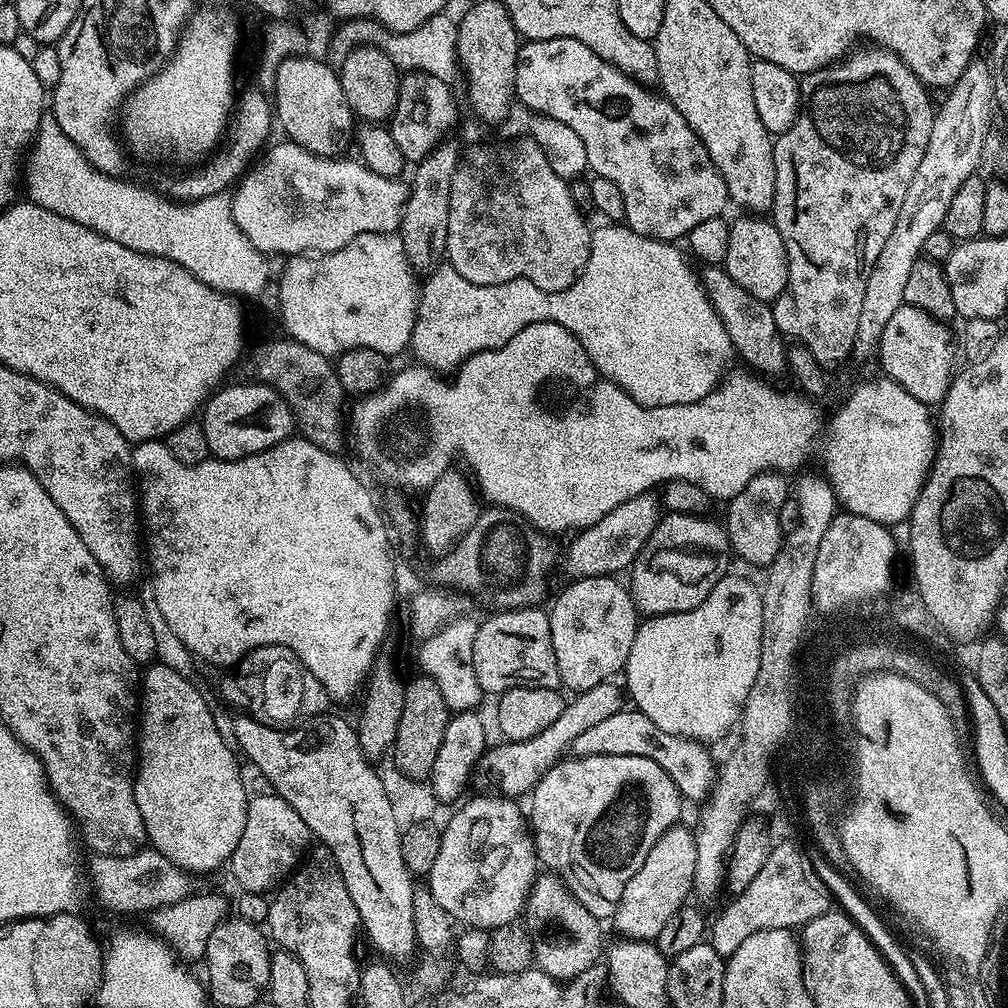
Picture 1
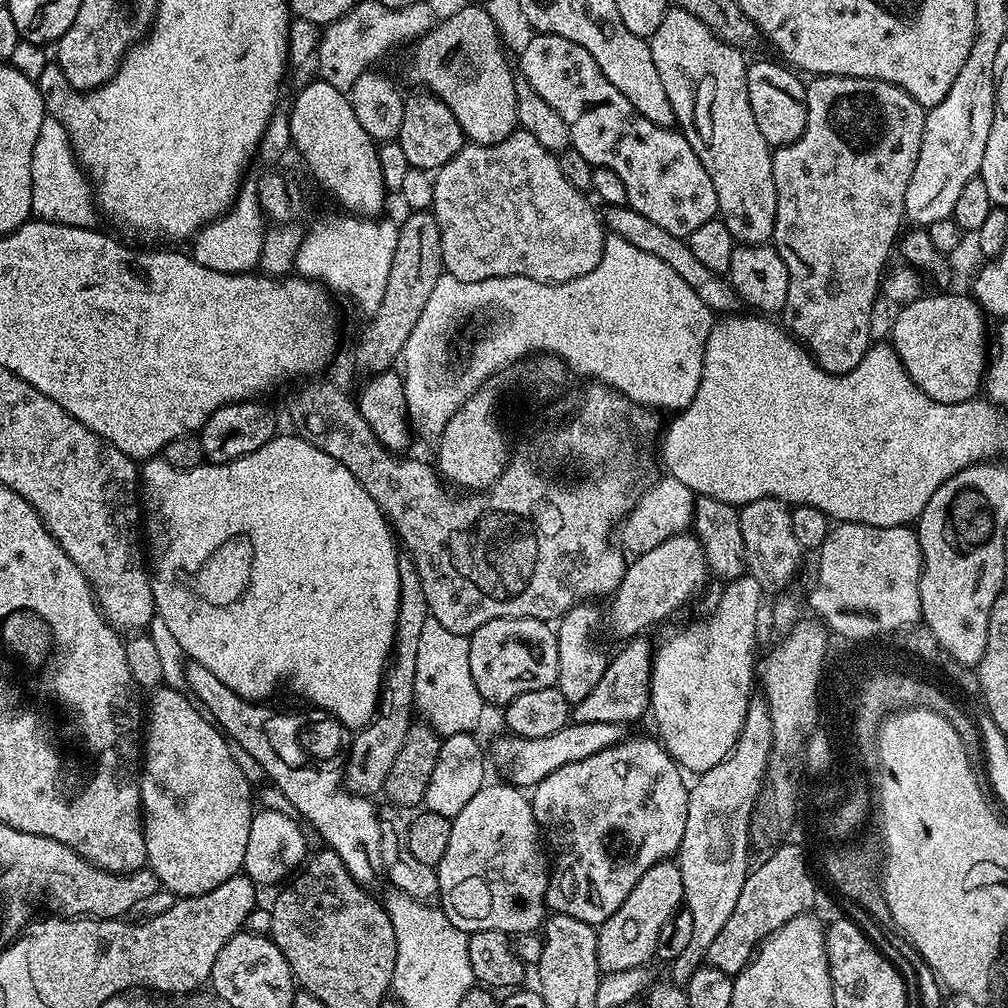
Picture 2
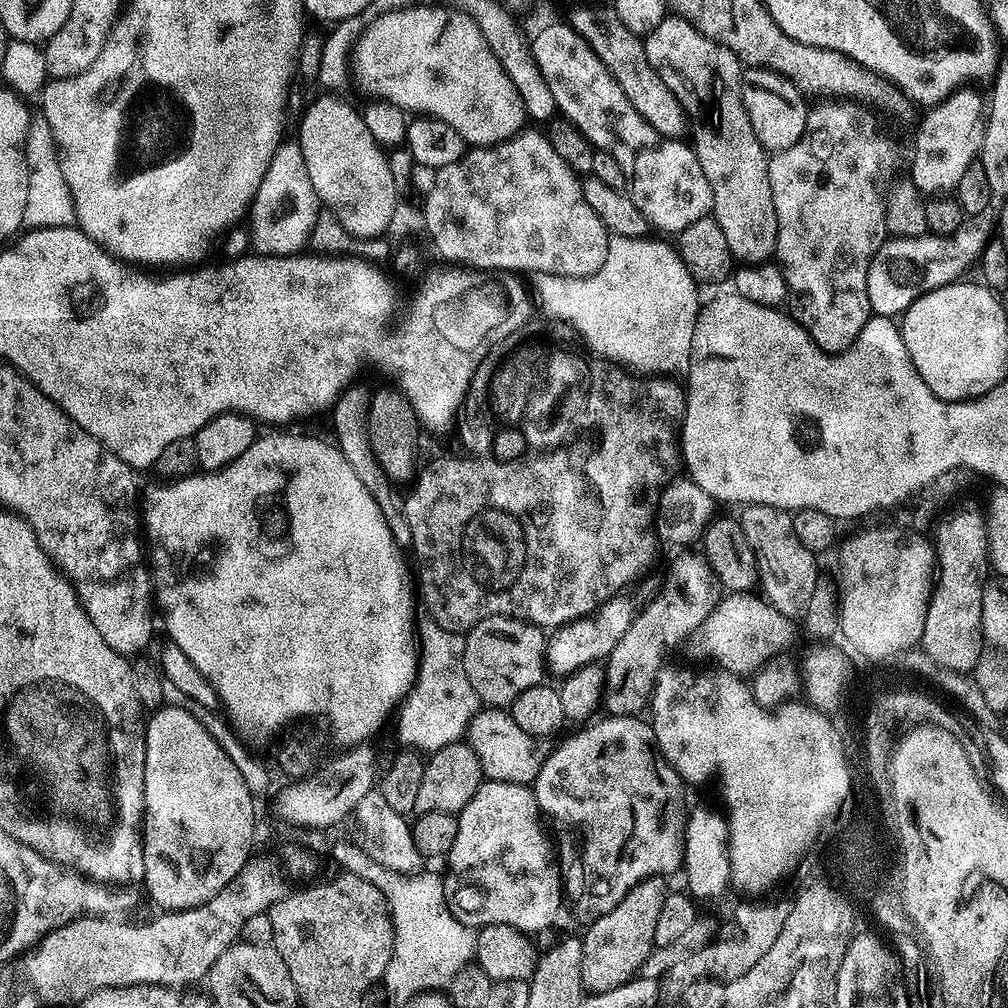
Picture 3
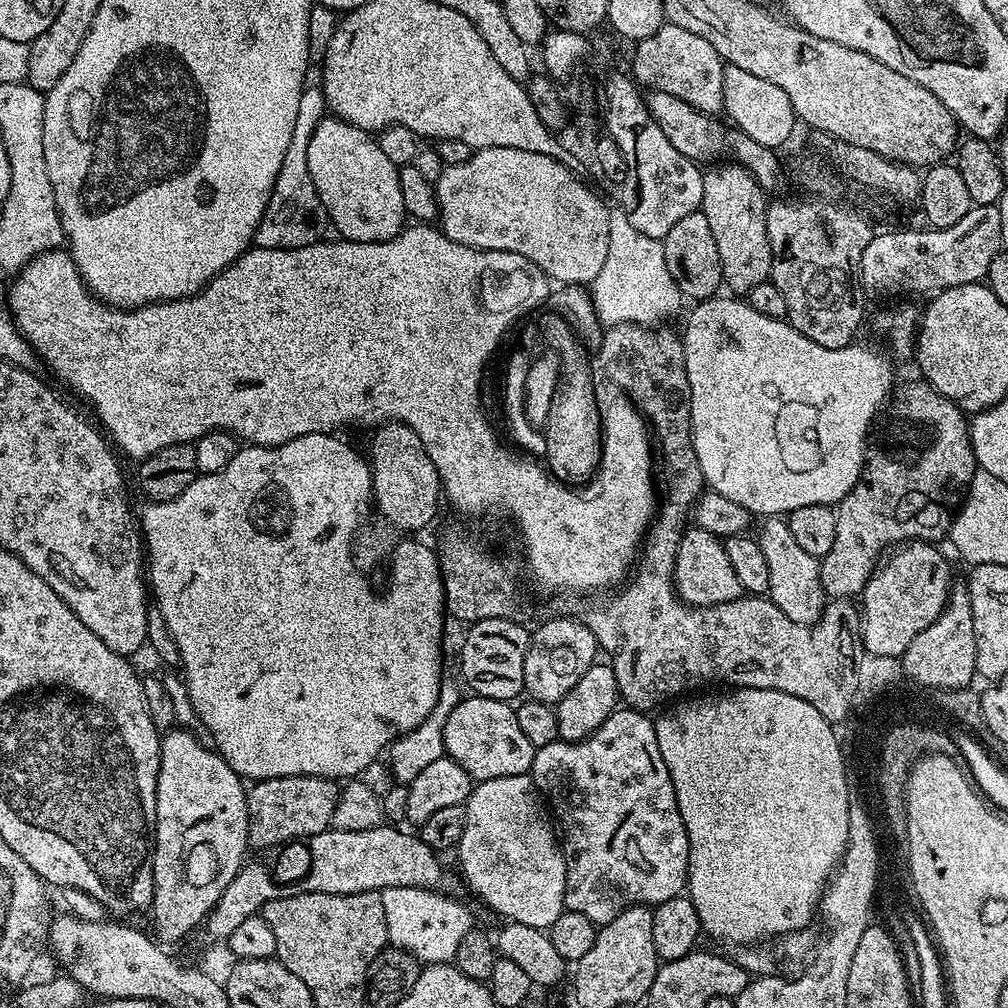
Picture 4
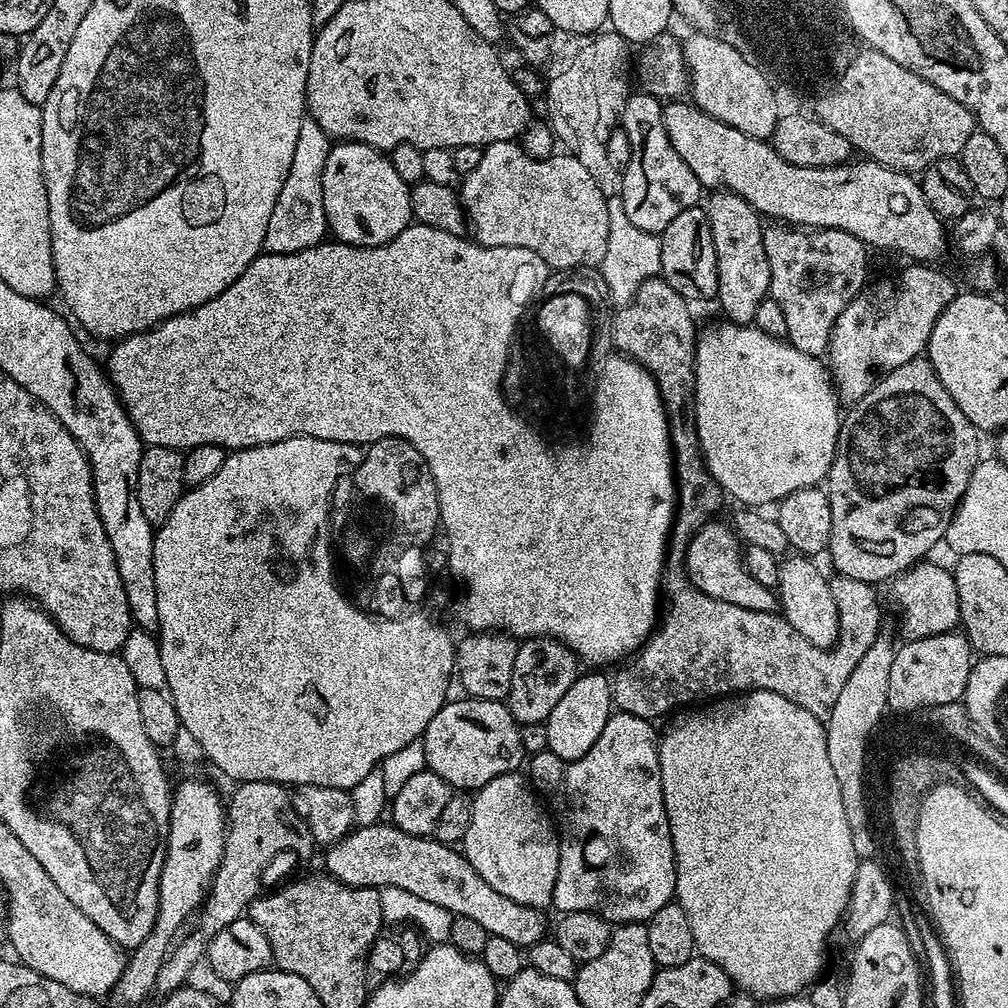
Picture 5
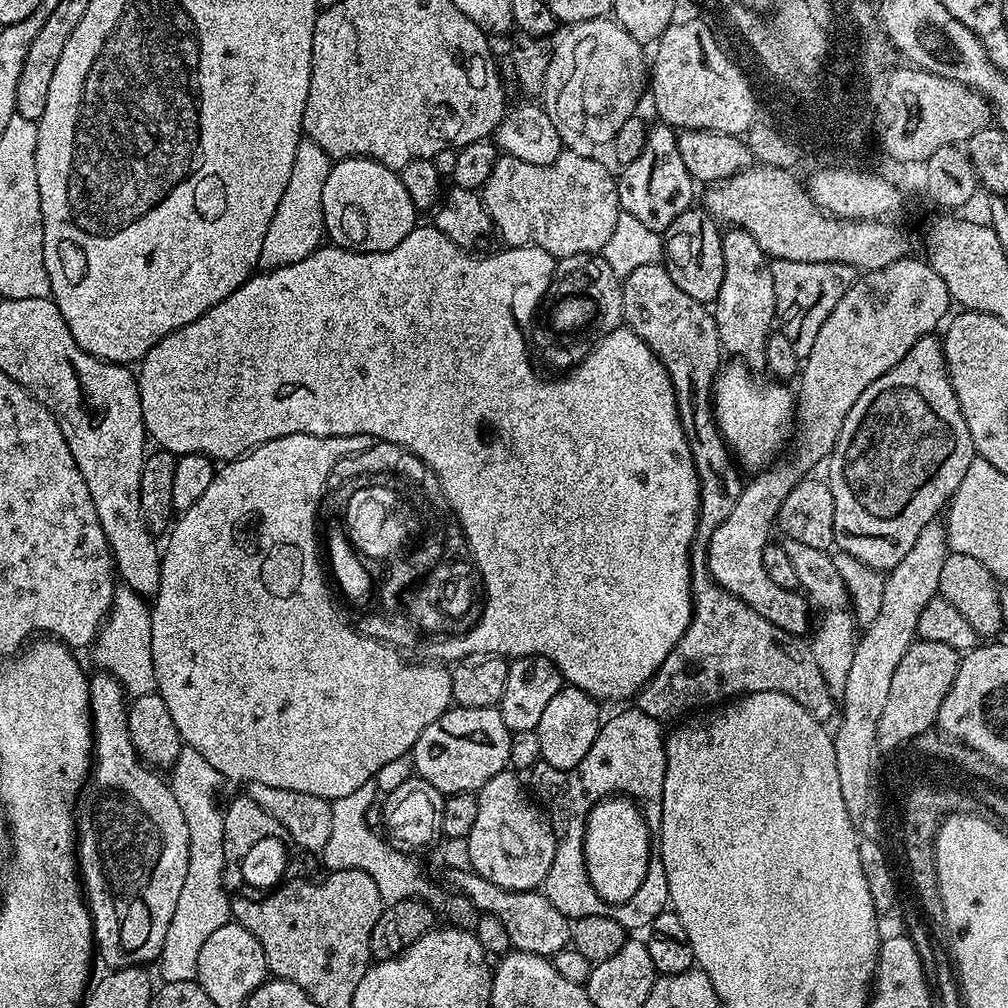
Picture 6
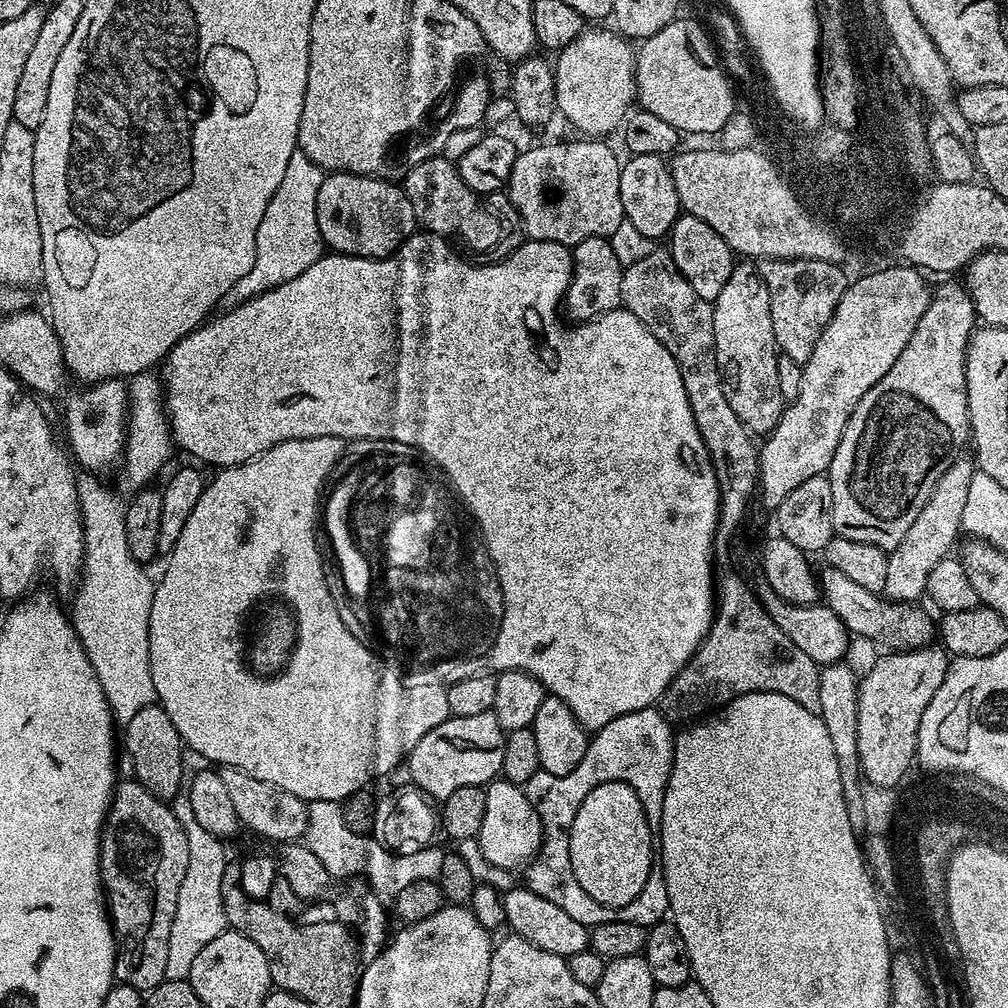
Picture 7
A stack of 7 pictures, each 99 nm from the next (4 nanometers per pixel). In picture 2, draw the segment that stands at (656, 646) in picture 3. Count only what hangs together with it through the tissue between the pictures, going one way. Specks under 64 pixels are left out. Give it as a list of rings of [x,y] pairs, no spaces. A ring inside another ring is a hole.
[[[632,638],[617,656],[613,655],[606,666],[606,674],[582,702],[571,709],[570,716],[575,723],[582,722],[614,722],[631,726],[649,711],[652,703],[652,658],[653,645],[648,645],[644,638]]]

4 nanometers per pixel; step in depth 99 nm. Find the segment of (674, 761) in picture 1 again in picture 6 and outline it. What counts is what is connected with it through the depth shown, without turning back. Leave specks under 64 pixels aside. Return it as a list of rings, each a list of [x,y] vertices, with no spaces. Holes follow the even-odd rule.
[[[453,706],[430,722],[414,742],[410,757],[415,775],[430,782],[434,790],[452,796],[455,792],[479,793],[490,778],[509,767],[512,732],[502,722],[499,707],[461,708]]]

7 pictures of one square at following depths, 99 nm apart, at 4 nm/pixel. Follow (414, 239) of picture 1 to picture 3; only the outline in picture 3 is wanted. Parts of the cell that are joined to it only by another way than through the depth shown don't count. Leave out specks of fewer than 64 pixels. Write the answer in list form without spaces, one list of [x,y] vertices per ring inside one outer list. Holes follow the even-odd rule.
[[[353,384],[347,388],[336,400],[330,410],[332,416],[332,426],[336,432],[334,442],[354,469],[354,474],[362,480],[362,484],[366,486],[366,490],[370,491],[371,496],[378,504],[378,508],[382,511],[382,516],[386,520],[387,526],[391,530],[392,537],[395,538],[397,544],[401,547],[409,547],[412,542],[410,534],[410,524],[406,521],[404,510],[404,496],[402,492],[395,490],[397,488],[394,482],[382,470],[378,460],[374,456],[373,447],[370,446],[369,436],[369,410],[372,401],[371,389],[359,384]]]

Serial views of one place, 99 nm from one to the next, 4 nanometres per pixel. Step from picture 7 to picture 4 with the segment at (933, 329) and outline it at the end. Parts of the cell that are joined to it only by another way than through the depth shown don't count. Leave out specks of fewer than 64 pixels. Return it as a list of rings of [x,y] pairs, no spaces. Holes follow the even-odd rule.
[[[915,378],[909,384],[904,384],[895,389],[891,393],[890,399],[886,404],[884,416],[884,452],[876,452],[867,457],[866,463],[863,465],[860,473],[860,481],[856,483],[850,490],[850,494],[846,494],[846,498],[842,498],[839,504],[835,505],[834,511],[836,516],[836,525],[834,526],[834,542],[830,548],[830,552],[824,555],[820,560],[820,577],[822,578],[822,586],[824,587],[825,597],[828,598],[856,598],[863,592],[864,586],[872,573],[878,567],[878,561],[881,559],[880,551],[883,548],[891,549],[893,546],[903,546],[909,542],[940,542],[940,539],[949,535],[953,513],[948,513],[948,508],[955,509],[961,503],[962,497],[965,495],[966,489],[970,481],[974,478],[974,474],[978,470],[976,455],[972,449],[972,443],[968,437],[969,421],[966,419],[965,413],[961,412],[960,407],[950,398],[946,398],[942,394],[938,394],[938,390],[934,390],[923,379]]]

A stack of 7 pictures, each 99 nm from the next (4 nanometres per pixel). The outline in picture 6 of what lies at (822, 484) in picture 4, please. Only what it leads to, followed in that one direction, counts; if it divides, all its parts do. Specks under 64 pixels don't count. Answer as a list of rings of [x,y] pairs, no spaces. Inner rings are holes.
[[[728,362],[720,368],[716,385],[712,388],[712,407],[716,413],[716,423],[724,441],[739,467],[759,470],[773,459],[772,455],[780,448],[784,435],[789,435],[794,420],[794,396],[787,392],[780,382],[759,384],[742,364]]]

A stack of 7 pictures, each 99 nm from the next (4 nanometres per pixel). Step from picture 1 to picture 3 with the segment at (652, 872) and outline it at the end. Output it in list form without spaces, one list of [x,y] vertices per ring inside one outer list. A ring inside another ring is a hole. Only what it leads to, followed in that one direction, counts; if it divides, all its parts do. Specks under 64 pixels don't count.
[[[660,878],[643,880],[641,884],[628,891],[626,898],[622,898],[622,902],[618,902],[618,906],[614,906],[614,910],[610,910],[610,914],[602,914],[585,927],[588,929],[584,934],[582,933],[580,945],[582,946],[582,978],[585,989],[589,993],[614,990],[616,987],[630,982],[641,971],[654,947],[654,925],[658,923],[658,913],[662,910],[662,902],[666,895],[664,884],[665,881]]]

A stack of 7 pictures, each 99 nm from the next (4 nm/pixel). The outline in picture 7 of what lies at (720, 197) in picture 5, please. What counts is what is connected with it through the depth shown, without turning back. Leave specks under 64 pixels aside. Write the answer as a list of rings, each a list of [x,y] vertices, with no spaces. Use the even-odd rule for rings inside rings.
[[[740,263],[733,267],[726,286],[722,286],[722,294],[712,304],[716,365],[730,410],[738,414],[749,432],[767,434],[778,426],[778,418],[786,407],[778,387],[780,356],[774,338],[774,318],[770,318],[770,290],[766,290],[766,282],[762,282],[755,263]]]

